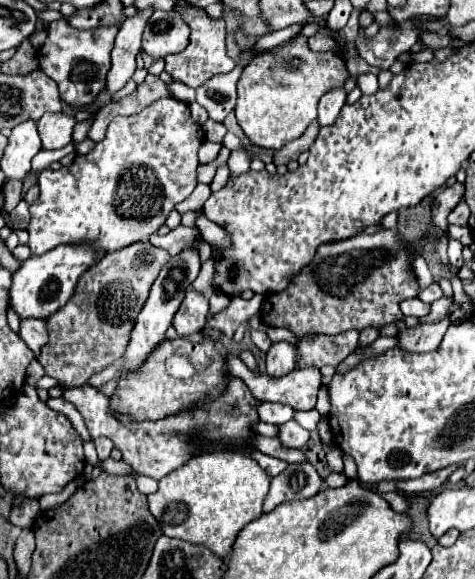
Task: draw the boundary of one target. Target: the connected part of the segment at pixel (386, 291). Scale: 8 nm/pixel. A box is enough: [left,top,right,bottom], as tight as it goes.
[261,229,417,337]

